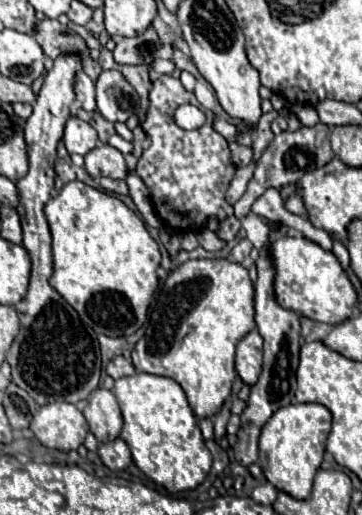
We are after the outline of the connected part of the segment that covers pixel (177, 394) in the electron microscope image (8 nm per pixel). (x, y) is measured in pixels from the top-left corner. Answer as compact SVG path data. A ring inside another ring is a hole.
M137 373L117 379L113 393L125 421L121 439L129 445L135 465L149 479L163 485L169 493L195 489L205 481L212 466L212 456L179 383L169 377Z

